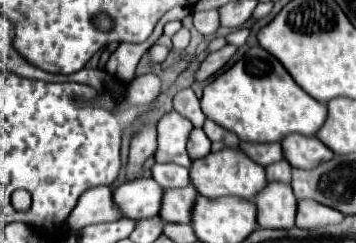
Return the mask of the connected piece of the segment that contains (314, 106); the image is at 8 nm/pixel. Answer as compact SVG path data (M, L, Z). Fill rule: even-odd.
M251 47L243 59L213 79L203 91L201 109L207 119L251 143L279 143L289 133L315 135L327 119L327 105L307 95L263 47Z

